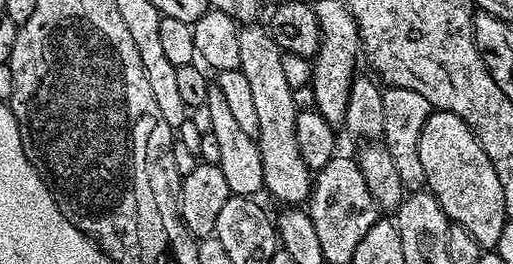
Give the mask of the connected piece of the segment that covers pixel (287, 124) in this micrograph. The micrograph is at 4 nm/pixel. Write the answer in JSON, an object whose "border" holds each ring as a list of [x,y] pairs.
{"border":[[[245,24],[239,29],[239,64],[243,76],[251,84],[251,92],[255,95],[255,113],[259,115],[259,132],[257,133],[257,147],[259,156],[263,160],[264,189],[277,202],[285,202],[286,207],[293,208],[298,204],[305,204],[309,201],[309,193],[313,191],[314,175],[310,168],[303,162],[303,156],[299,156],[299,143],[295,140],[295,120],[297,119],[298,108],[295,100],[292,99],[293,90],[287,84],[283,73],[283,51],[279,44],[269,34],[264,25]]]}

